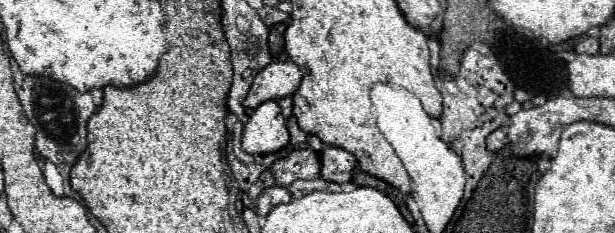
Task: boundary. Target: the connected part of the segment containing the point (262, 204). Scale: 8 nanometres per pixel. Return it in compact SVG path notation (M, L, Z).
M281 186L265 188L257 198L257 214L267 216L271 208L275 208L277 204L287 204L289 200L291 200L291 194L287 188L281 188Z

